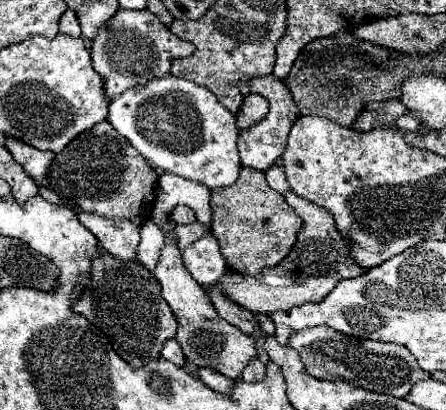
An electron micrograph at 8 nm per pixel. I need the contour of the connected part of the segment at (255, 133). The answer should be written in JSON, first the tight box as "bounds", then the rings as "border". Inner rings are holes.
{"bounds":[237,74,299,172],"border":[[[273,74],[263,76],[263,78],[257,78],[257,80],[251,80],[249,82],[249,92],[257,92],[257,94],[265,96],[271,102],[271,108],[269,108],[269,114],[263,120],[255,122],[251,128],[247,128],[247,130],[243,130],[239,134],[237,146],[239,146],[239,156],[241,156],[241,164],[243,166],[251,166],[251,168],[257,168],[257,170],[263,170],[265,172],[285,152],[289,130],[291,130],[293,122],[299,118],[299,112],[297,112],[297,108],[293,104],[291,94],[287,92],[283,80],[275,80]]]}

